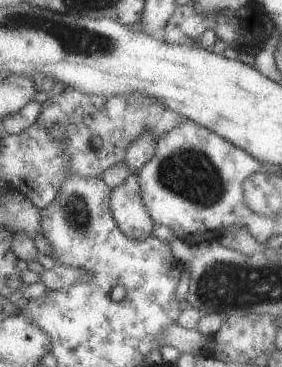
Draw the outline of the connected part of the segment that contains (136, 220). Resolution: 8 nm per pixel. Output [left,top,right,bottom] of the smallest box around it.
[109,174,153,240]

